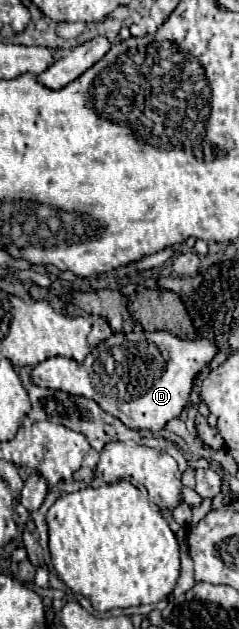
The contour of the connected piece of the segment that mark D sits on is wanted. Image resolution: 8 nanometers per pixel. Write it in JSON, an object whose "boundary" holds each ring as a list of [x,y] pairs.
{"boundary":[[[137,326],[131,334],[117,332],[109,336],[101,346],[95,346],[81,364],[61,356],[43,360],[33,368],[31,380],[37,386],[91,398],[127,428],[157,432],[165,428],[169,420],[179,418],[191,400],[197,374],[211,364],[217,352],[219,346],[215,340],[181,340],[165,330],[145,332]]]}

